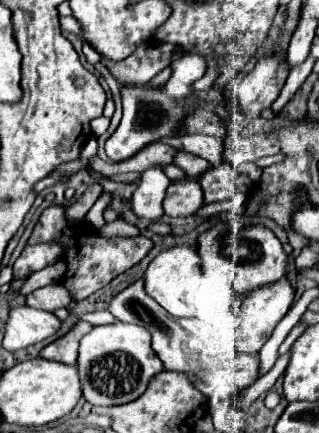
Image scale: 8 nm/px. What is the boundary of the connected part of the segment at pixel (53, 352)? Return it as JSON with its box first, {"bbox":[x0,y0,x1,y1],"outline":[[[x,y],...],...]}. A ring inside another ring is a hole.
{"bbox":[40,321,92,365],"outline":[[[78,321],[66,335],[62,335],[60,339],[52,341],[50,345],[46,345],[40,351],[40,357],[42,359],[48,359],[48,361],[60,361],[64,365],[74,365],[76,363],[76,347],[78,347],[78,341],[90,329],[92,329],[92,325]]]}

